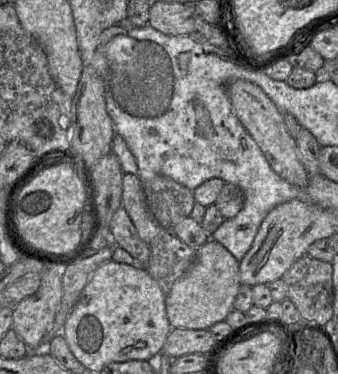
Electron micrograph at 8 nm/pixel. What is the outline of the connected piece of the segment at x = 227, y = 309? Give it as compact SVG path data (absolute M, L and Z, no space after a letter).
M209 239L197 250L197 257L193 265L174 283L166 295L166 314L171 328L204 330L220 321L225 321L227 315L235 310L234 301L240 285L239 262L222 244Z

